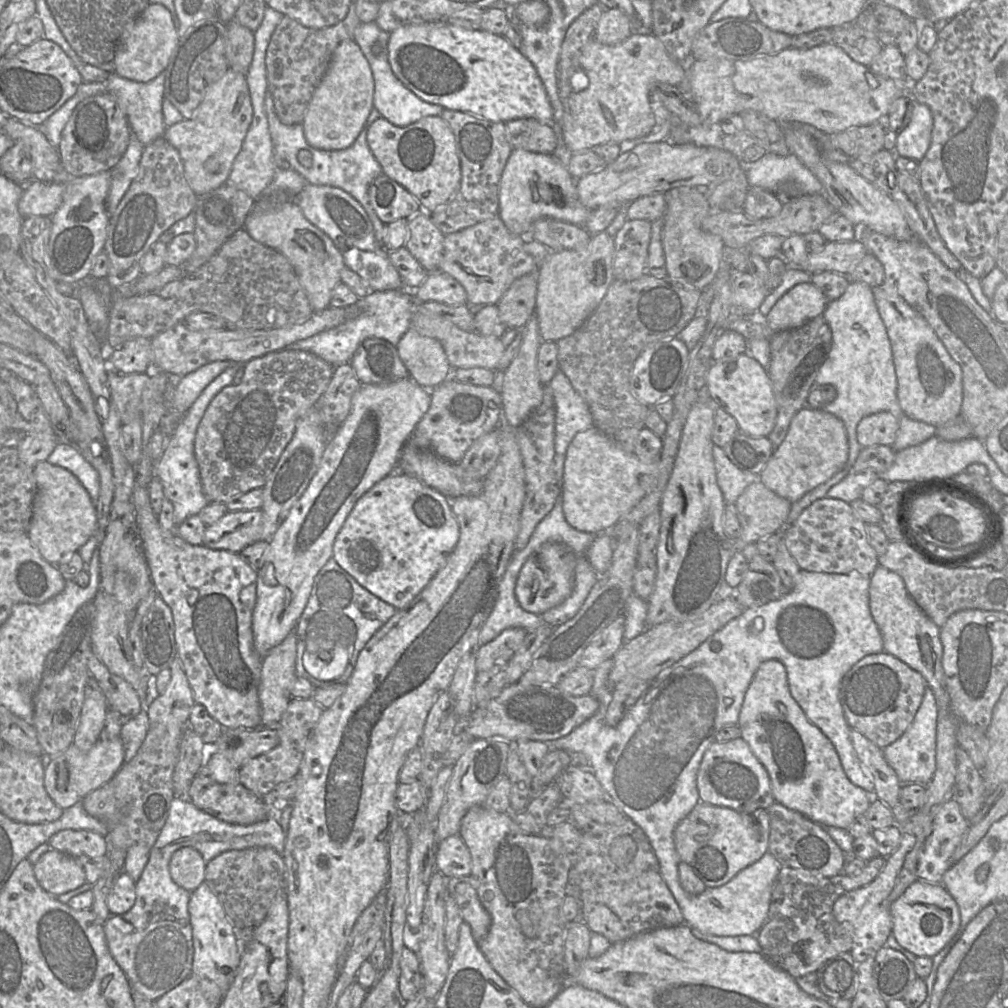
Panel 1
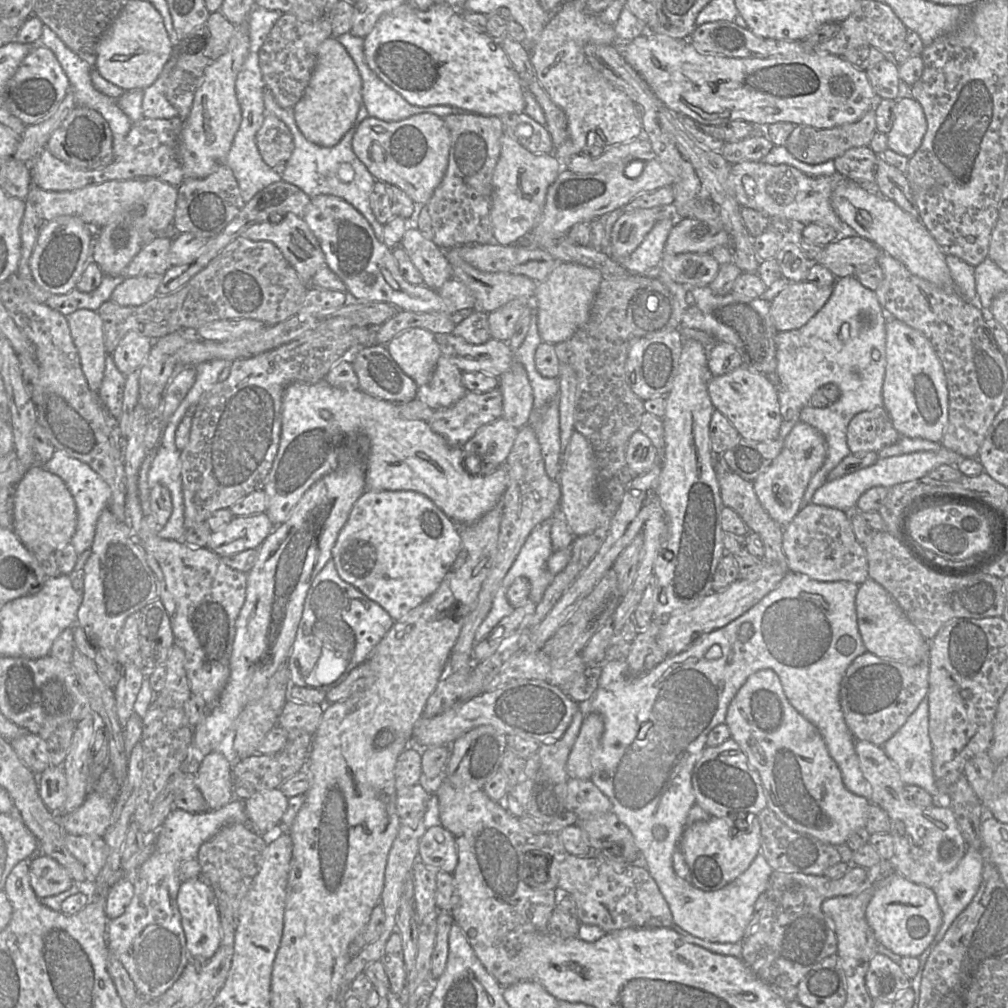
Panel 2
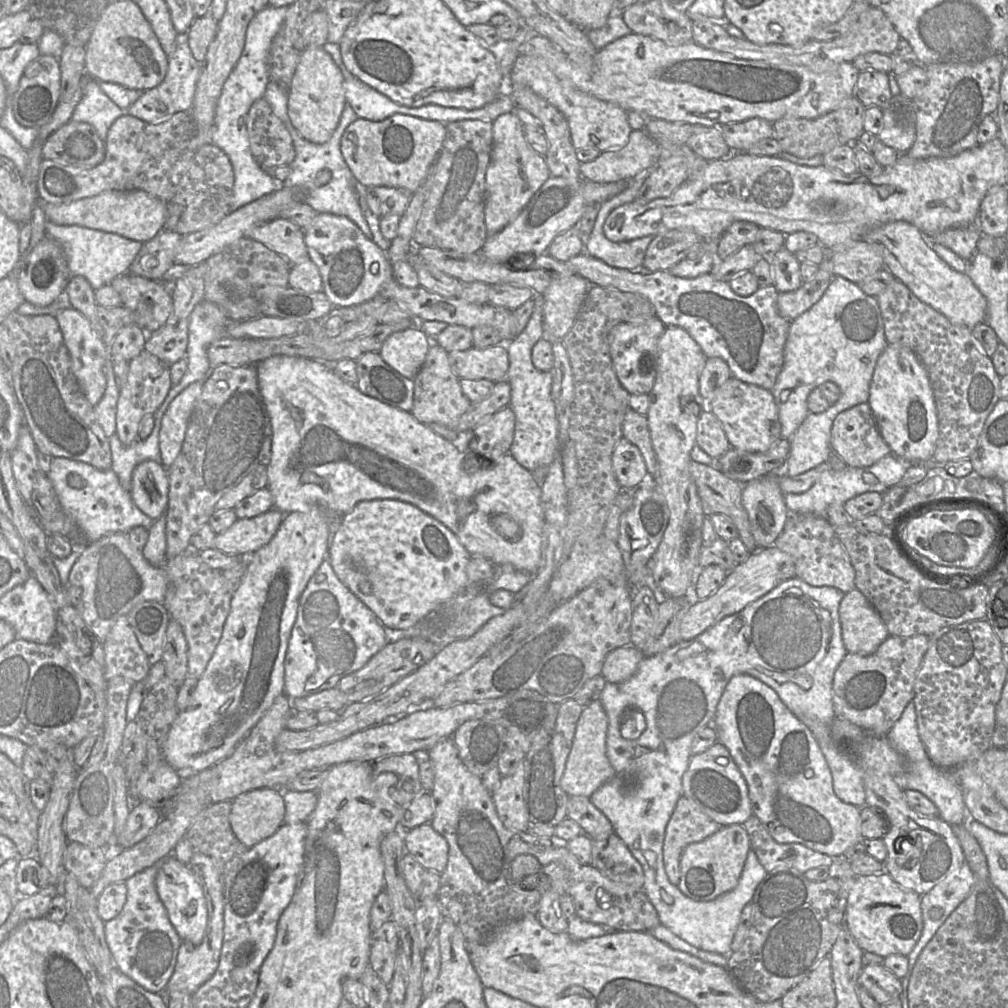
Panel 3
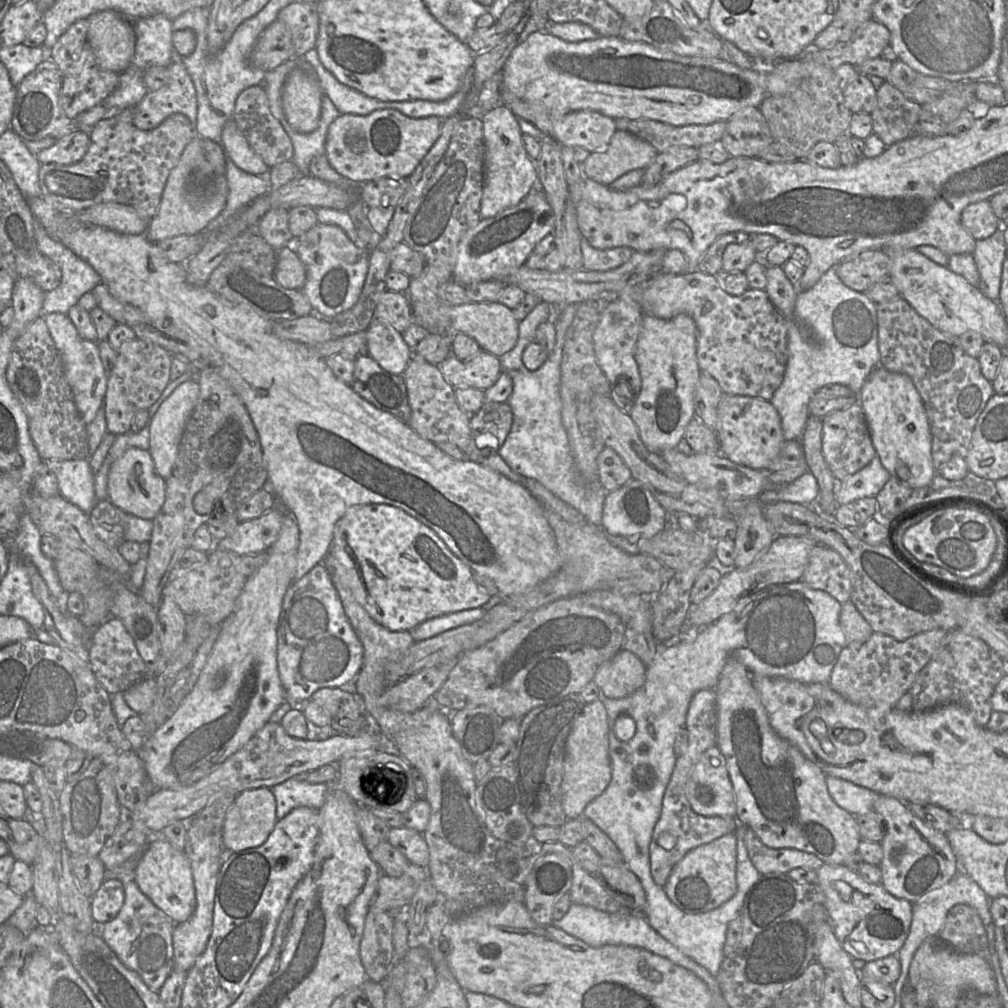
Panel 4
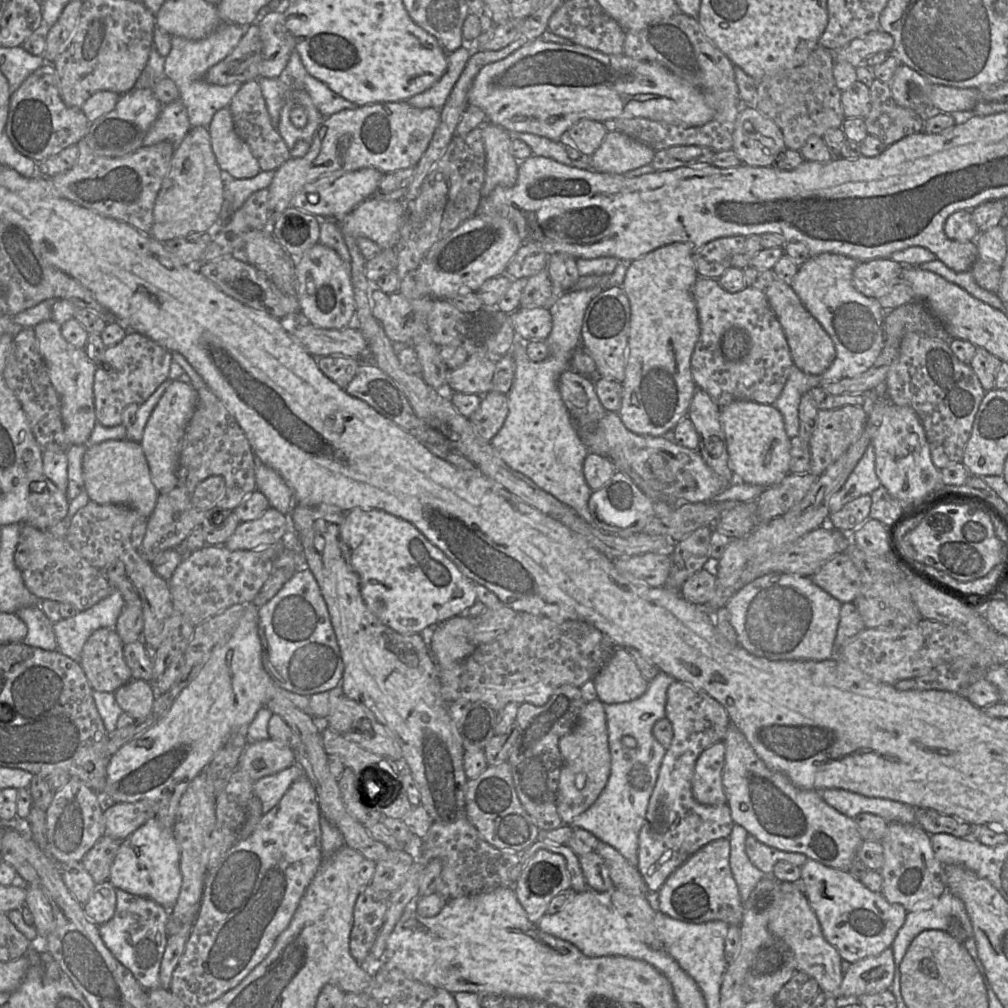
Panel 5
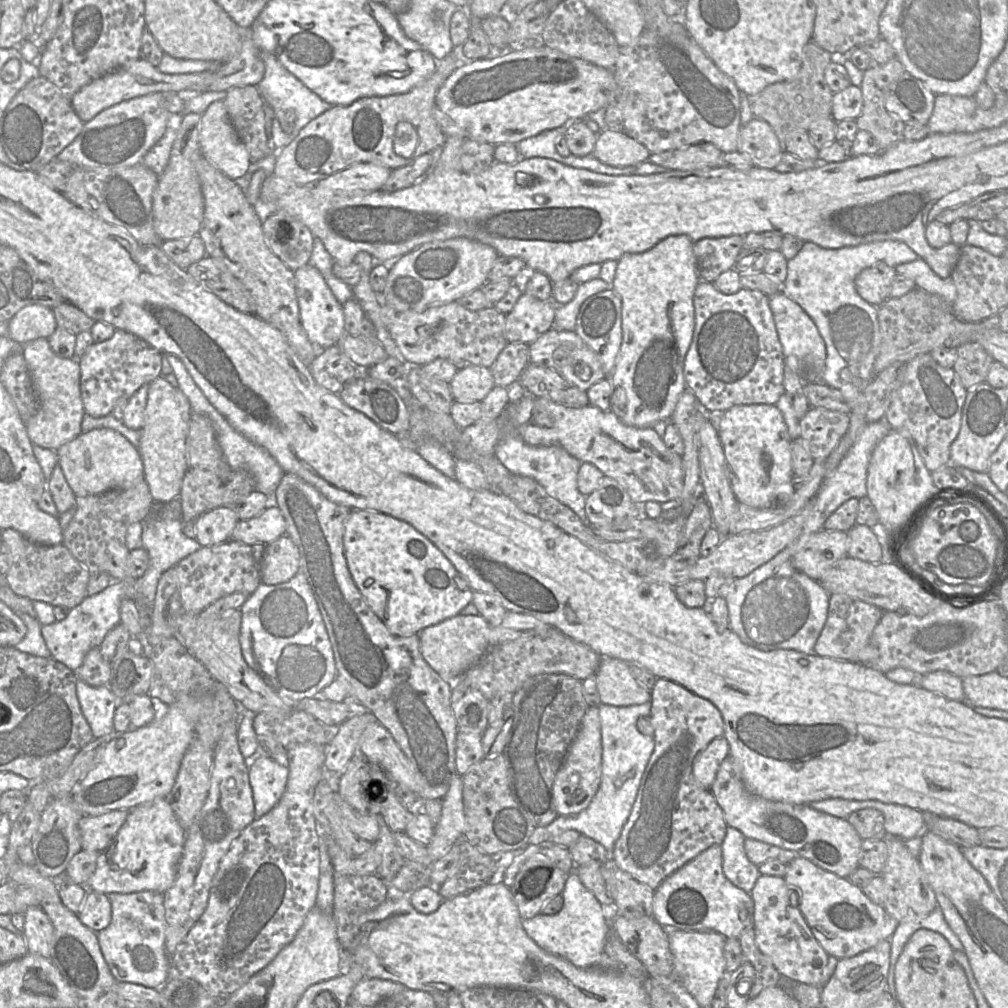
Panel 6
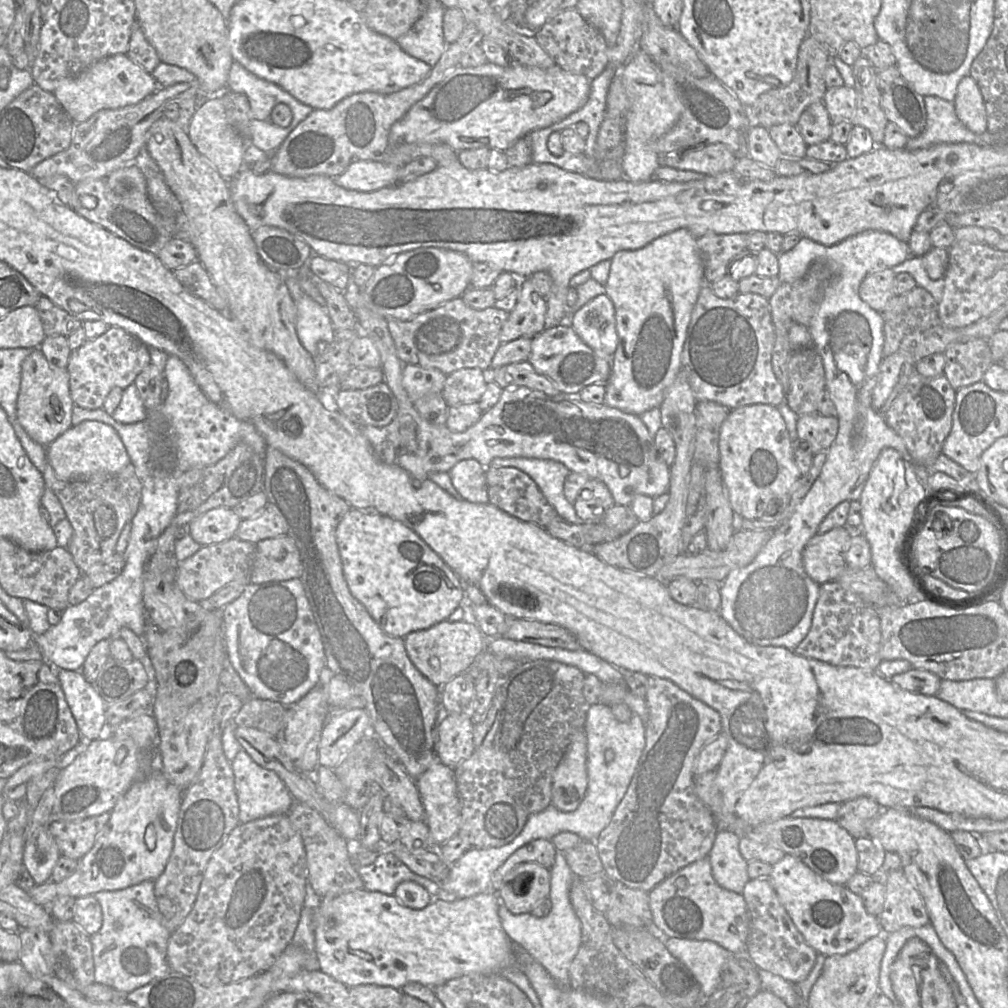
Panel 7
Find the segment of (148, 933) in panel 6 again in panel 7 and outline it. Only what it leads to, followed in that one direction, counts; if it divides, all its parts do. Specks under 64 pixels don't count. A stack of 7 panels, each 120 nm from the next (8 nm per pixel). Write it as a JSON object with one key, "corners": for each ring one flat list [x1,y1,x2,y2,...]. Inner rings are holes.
{"corners":[[154,881,113,891,100,891,93,895,102,909,103,923,98,932,90,936,94,962,94,983,109,986,121,993,129,993,171,971,167,962,167,948,171,933,164,923,154,894]]}

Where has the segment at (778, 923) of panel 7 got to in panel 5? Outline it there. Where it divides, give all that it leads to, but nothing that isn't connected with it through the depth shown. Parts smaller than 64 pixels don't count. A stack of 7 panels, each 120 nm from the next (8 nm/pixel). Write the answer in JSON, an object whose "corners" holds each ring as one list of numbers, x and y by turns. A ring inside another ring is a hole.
{"corners":[[780,881,778,899,770,912,768,929,782,939,792,950,796,962,796,971,801,971,813,977,819,984,820,990,841,997,840,986,844,972,842,958,837,949,823,936,820,923,807,897,802,893,802,882]]}

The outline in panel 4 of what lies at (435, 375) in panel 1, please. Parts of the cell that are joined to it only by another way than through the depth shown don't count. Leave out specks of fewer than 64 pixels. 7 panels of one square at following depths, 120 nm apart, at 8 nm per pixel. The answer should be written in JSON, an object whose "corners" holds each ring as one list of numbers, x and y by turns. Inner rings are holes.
{"corners":[[374,318,366,330,364,353,371,356,385,371,403,375,412,357,402,333,383,320]]}

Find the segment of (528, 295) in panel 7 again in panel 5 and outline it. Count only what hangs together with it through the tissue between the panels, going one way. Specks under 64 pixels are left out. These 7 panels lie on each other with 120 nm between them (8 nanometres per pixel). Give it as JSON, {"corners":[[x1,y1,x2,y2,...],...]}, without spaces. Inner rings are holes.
{"corners":[[523,308,509,314,518,339,524,341,547,340,552,331,552,316,549,308]]}

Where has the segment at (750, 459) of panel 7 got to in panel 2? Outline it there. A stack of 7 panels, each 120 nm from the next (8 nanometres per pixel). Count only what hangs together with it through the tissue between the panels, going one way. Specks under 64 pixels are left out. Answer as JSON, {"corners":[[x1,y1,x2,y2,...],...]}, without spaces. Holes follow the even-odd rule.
{"corners":[[739,366,715,377,709,376,707,391,715,409,720,411,743,439,756,442,778,438,781,424,777,386,769,376]]}

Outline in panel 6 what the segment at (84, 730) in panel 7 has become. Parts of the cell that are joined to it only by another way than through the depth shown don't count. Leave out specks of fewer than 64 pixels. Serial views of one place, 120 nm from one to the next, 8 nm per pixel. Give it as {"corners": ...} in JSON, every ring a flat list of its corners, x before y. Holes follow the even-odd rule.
{"corners":[[78,679,76,693,94,738,114,732,113,718,119,699,108,686,94,687]]}

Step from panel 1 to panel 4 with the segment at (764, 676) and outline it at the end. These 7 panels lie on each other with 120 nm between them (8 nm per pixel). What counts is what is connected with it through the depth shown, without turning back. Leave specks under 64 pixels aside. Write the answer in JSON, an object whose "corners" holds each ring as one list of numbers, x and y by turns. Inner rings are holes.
{"corners":[[730,656,715,693,716,745,726,759,738,824,751,828,769,848,793,848,817,856,824,864,844,864,862,840,856,816,840,808,831,798,823,770,771,727,753,685,752,673]]}

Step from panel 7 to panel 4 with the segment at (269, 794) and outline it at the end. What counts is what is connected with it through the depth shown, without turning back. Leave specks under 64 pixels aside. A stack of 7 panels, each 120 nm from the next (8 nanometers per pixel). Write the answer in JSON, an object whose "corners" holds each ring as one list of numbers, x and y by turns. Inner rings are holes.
{"corners":[[308,773,299,774,272,786,276,800,276,817,282,819,297,807,309,807,320,810,326,801,330,784,312,784,305,780]]}

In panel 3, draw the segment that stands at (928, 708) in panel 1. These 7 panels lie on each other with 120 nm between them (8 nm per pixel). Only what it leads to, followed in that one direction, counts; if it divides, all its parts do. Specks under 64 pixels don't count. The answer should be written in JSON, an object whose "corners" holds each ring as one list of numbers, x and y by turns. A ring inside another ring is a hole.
{"corners":[[912,701,908,703,901,717,887,733,887,736,895,749,903,755,906,762,906,769,898,778,901,788,903,790,917,790,929,798,938,808,939,816,950,825,962,824,967,817,964,791,951,770,939,769,931,762,918,733,916,710]]}

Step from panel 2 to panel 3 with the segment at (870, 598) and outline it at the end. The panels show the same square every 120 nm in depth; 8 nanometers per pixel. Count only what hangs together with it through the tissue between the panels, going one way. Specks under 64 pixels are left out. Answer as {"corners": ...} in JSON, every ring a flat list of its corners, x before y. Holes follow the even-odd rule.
{"corners":[[856,588,844,595,839,616,842,640,848,653,873,654,890,636,878,612]]}

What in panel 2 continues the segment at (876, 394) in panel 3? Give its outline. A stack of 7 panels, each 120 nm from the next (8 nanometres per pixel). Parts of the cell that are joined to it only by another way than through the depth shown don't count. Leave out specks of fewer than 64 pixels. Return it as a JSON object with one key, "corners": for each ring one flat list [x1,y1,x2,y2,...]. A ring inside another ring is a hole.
{"corners":[[887,316,885,374,882,385,882,407,888,412,900,436,940,442,948,420,948,392,943,367,930,343,919,331]]}

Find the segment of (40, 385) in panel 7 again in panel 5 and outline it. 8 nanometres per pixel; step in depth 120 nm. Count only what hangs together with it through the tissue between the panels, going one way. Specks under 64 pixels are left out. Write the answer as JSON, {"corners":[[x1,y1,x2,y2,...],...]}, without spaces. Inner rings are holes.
{"corners":[[53,320,42,321,33,329,50,381,61,400,61,417,65,436,71,446,87,444,97,423,93,384,98,364,89,359,84,348,76,348,69,344,61,334,61,325]]}

